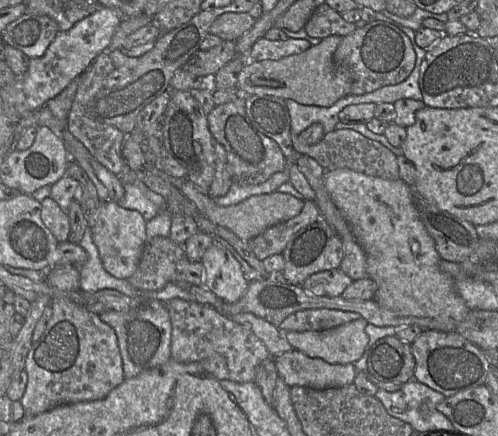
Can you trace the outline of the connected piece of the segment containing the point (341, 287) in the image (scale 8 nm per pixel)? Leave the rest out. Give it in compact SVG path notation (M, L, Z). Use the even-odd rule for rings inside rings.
M331 269L309 276L302 288L315 296L338 297L353 282L342 270Z

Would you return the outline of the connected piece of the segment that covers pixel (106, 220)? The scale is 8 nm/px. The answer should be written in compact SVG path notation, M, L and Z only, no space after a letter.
M105 201L92 230L92 237L105 270L118 279L128 280L137 270L143 249L148 241L147 221L135 210L123 208L115 202Z

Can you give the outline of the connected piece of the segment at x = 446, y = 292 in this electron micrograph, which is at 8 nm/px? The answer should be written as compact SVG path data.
M349 168L327 170L323 177L329 196L365 252L367 277L377 285L374 301L402 316L463 322L472 310L457 293L454 278L440 269L435 242L412 202L414 188L401 178L391 180Z

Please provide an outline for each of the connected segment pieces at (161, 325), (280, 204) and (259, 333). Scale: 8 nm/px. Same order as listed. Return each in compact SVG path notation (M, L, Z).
M147 299L144 304L130 311L118 312L108 310L98 316L103 322L111 326L117 335L125 379L136 377L140 373L157 367L170 359L172 326L169 311L165 303L157 299Z
M181 179L177 188L206 218L230 230L245 242L256 237L267 228L297 216L304 206L302 200L299 200L290 194L273 192L252 196L239 204L224 207L218 206L207 193L202 192L187 179Z
M239 313L228 317L249 328L264 343L271 357L294 349L278 327L252 313Z

